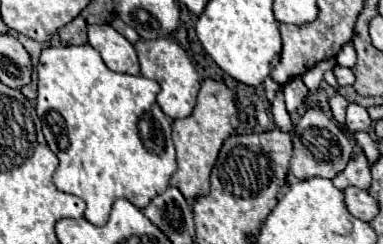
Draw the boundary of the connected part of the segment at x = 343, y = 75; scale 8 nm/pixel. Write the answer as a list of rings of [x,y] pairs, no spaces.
[[[334,66],[334,74],[336,74],[336,80],[338,80],[338,86],[350,86],[354,82],[354,74],[352,74],[350,68]]]

